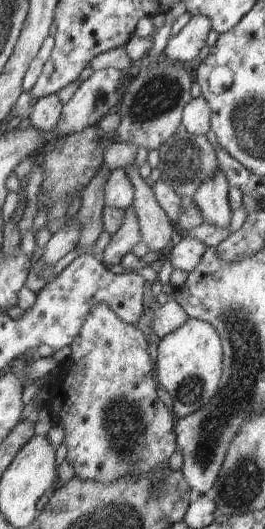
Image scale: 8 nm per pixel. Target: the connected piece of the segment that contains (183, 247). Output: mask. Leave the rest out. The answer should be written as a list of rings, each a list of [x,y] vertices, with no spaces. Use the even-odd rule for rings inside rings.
[[[176,238],[165,255],[171,261],[173,269],[191,273],[200,264],[206,248],[195,238]]]

